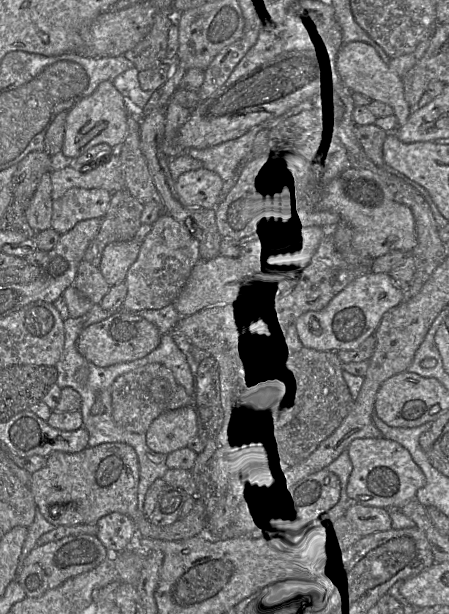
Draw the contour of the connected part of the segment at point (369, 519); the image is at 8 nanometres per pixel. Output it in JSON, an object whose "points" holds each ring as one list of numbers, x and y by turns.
{"points":[[352,503,344,514,344,520,362,537,392,529,389,511,382,507]]}

